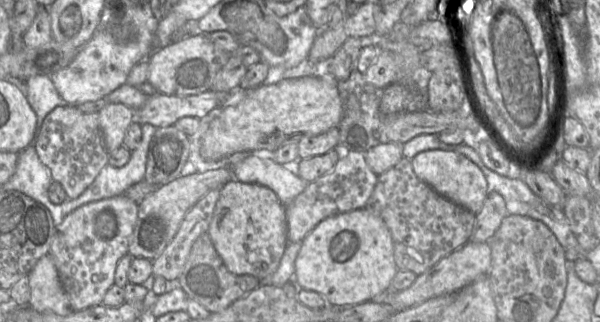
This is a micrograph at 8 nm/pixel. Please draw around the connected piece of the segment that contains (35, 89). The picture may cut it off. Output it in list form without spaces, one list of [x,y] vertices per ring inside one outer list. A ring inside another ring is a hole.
[[[38,75],[22,82],[28,103],[37,116],[35,141],[43,119],[56,107],[66,104],[48,75]]]

